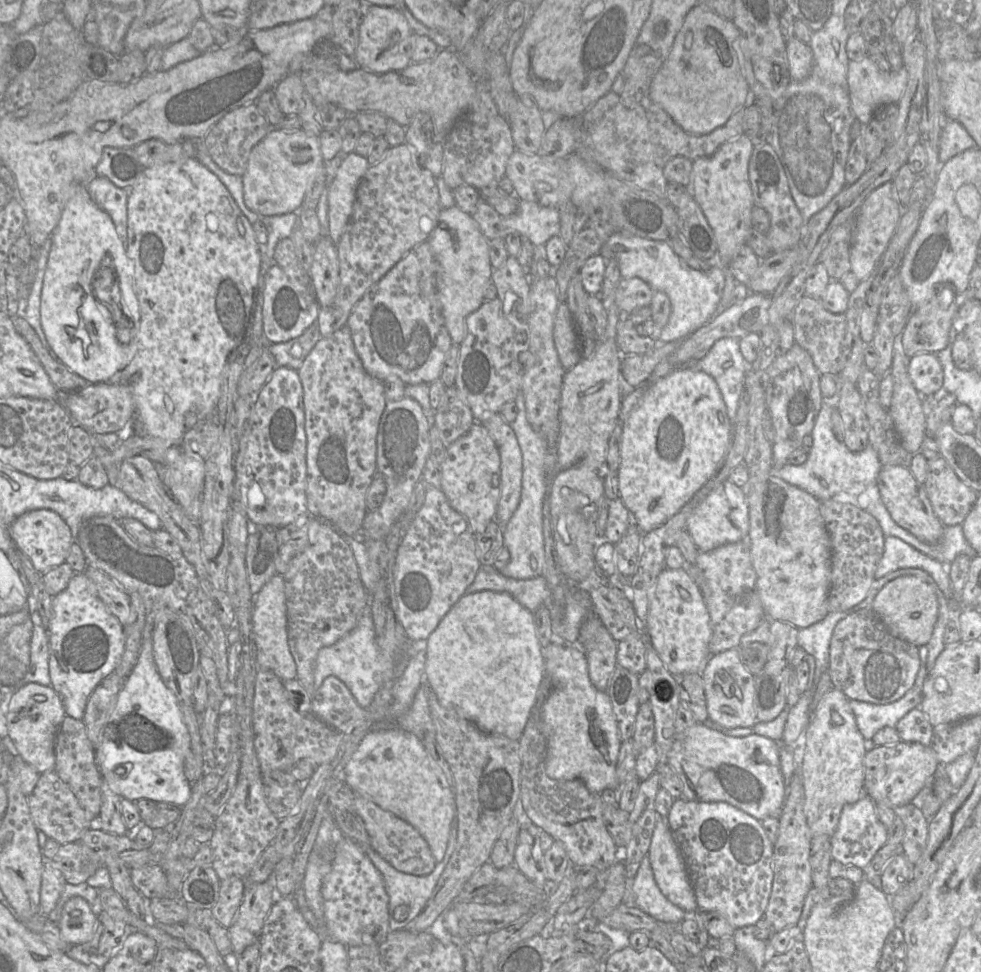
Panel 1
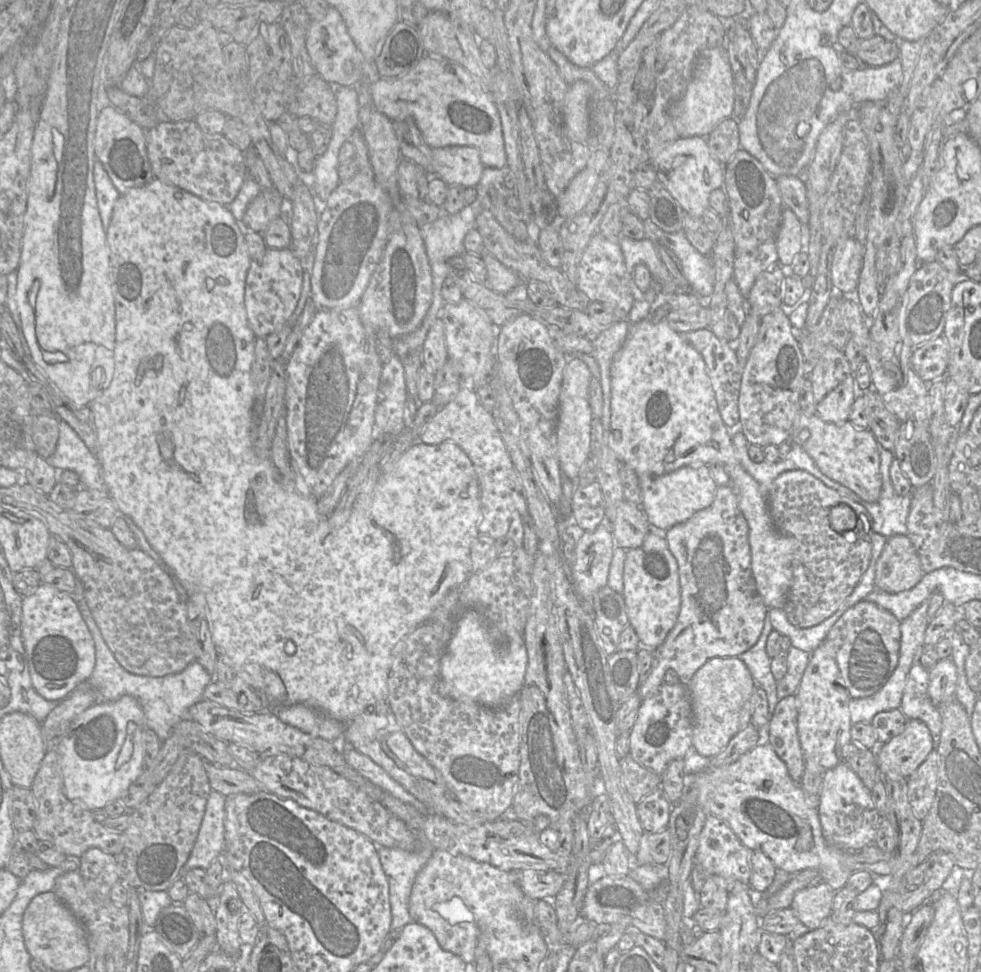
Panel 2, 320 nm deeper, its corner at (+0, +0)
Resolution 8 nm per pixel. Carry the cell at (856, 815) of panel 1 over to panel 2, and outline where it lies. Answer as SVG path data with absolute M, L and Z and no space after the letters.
M845 762L824 772L817 811L828 845L853 852L873 844L881 815L875 808L870 790Z

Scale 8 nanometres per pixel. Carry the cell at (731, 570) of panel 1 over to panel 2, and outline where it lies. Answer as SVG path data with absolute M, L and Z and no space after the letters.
M730 484L717 487L714 501L709 507L666 530L668 548L678 563L681 605L674 627L664 642L654 650L651 670L641 676L641 684L637 690L641 699L658 691L664 683L664 674L668 669L673 669L679 682L687 686L707 660L714 657L738 657L757 643L769 608L764 604L752 574L748 533L747 521Z

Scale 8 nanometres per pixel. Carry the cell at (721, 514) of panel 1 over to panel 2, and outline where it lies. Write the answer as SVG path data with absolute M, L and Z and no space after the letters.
M705 464L687 465L661 476L639 477L642 505L648 522L664 530L685 522L714 501L717 484Z

